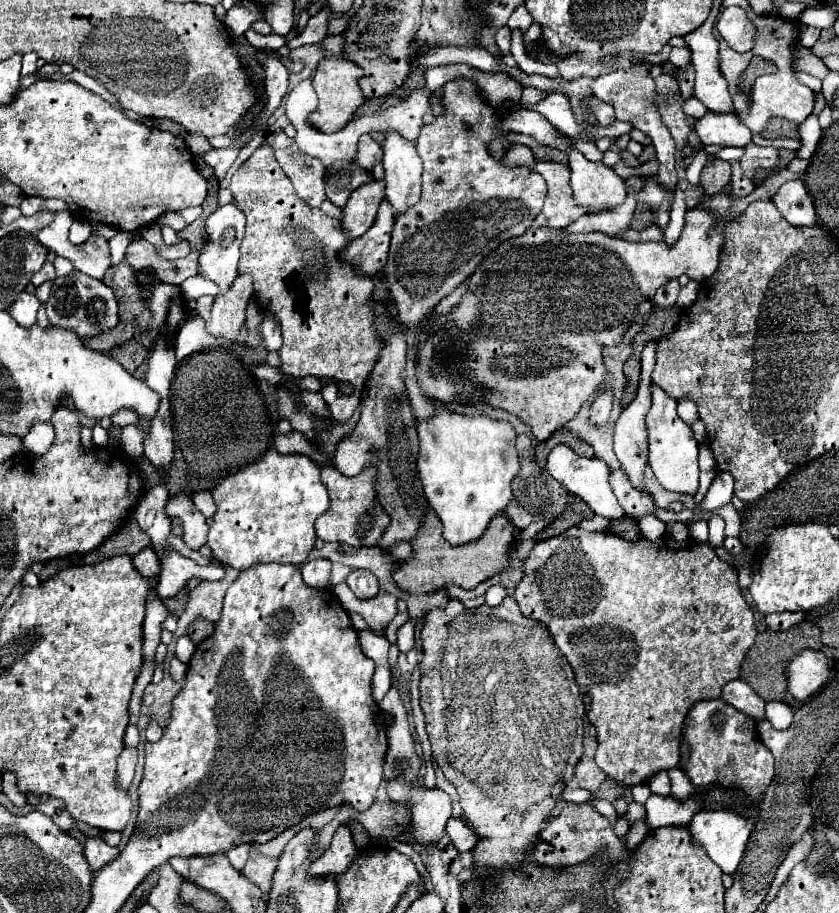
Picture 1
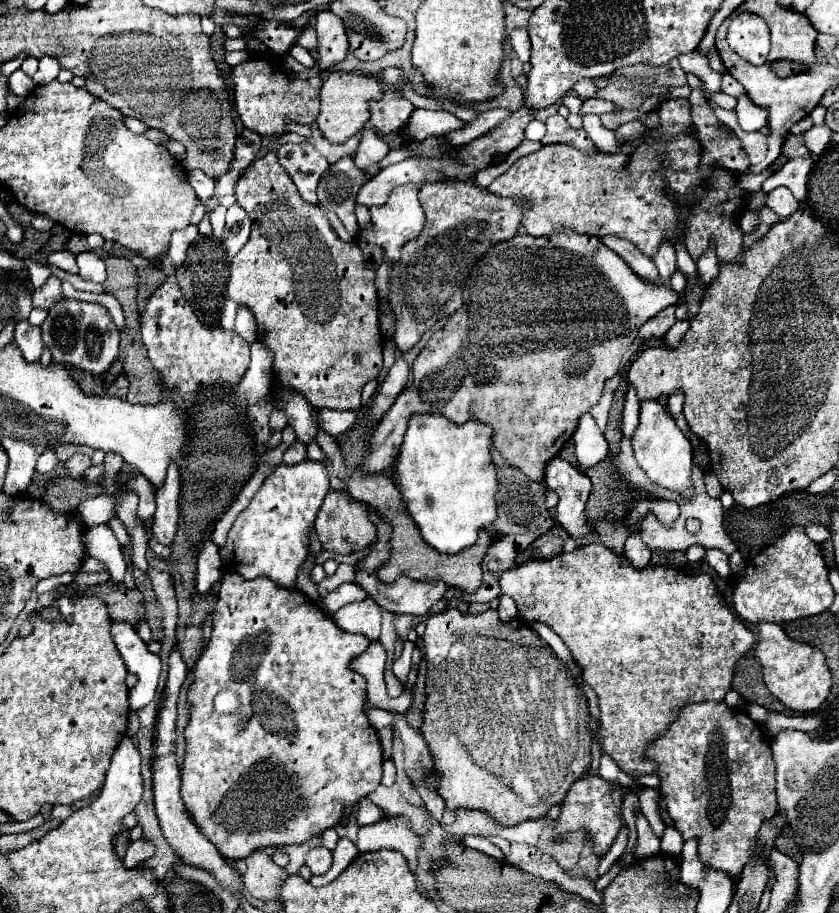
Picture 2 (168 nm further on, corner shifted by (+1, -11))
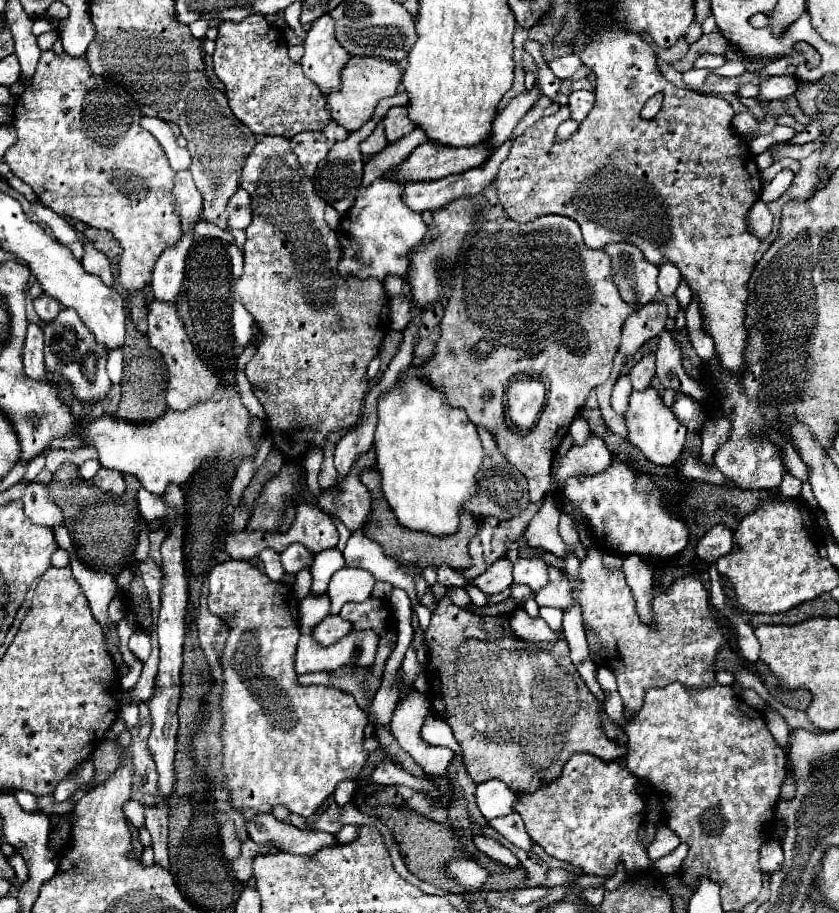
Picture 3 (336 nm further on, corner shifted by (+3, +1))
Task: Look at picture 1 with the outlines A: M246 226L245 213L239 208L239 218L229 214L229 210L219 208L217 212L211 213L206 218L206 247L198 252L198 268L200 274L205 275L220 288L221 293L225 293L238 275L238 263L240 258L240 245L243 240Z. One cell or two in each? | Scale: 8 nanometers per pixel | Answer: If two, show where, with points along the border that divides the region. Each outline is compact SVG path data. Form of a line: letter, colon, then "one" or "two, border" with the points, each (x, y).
A: one

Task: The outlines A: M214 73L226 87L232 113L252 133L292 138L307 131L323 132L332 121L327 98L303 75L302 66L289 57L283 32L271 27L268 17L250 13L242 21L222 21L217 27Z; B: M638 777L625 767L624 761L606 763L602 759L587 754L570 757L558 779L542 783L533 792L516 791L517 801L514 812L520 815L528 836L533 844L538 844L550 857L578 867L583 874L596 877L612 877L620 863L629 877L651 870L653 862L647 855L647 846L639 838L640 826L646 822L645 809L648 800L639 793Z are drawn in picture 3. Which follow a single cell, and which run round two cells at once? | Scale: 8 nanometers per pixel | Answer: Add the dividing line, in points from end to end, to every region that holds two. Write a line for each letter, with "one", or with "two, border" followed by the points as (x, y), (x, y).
A: one
B: one

